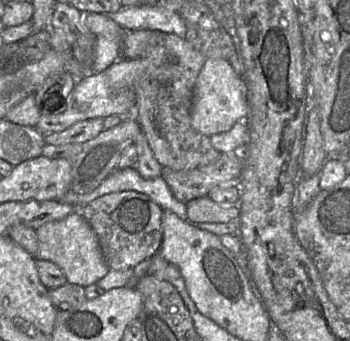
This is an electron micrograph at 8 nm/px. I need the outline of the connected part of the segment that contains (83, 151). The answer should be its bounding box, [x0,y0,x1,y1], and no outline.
[42,117,141,194]

